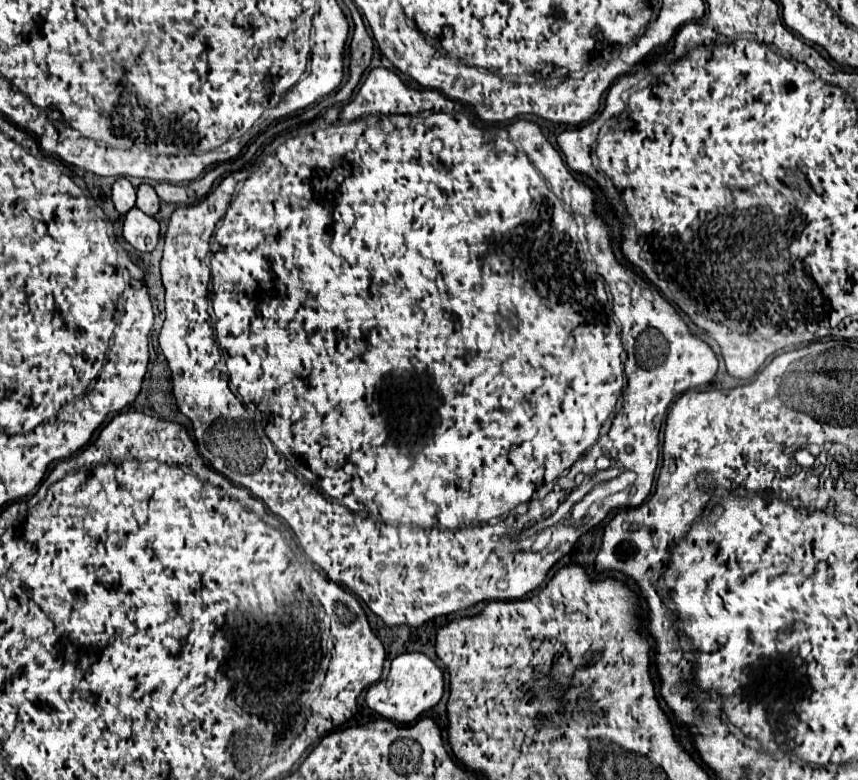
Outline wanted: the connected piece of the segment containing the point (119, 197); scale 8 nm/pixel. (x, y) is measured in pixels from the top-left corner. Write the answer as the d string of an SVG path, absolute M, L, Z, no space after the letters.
M117 179L111 187L111 199L119 213L127 213L135 205L135 187L127 179Z

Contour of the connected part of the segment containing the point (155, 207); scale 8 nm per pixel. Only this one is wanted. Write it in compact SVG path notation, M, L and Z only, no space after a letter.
M149 183L137 185L137 207L147 215L155 215L159 211L159 197Z

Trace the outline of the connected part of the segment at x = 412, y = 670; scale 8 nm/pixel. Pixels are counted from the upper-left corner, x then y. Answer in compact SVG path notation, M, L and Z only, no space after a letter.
M403 653L393 659L389 677L385 681L379 681L369 687L365 701L381 717L397 721L397 723L409 723L423 711L437 705L441 695L443 695L441 669L423 653Z

